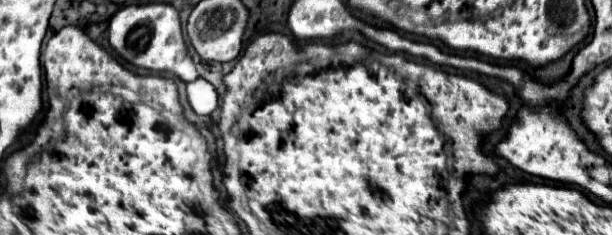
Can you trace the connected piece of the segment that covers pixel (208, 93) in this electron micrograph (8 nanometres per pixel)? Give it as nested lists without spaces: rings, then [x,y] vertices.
[[[198,78],[198,80],[190,82],[186,86],[186,94],[188,94],[188,102],[190,102],[192,110],[200,116],[212,114],[212,110],[218,106],[216,88],[210,82],[206,82],[204,78]]]

